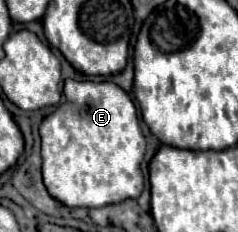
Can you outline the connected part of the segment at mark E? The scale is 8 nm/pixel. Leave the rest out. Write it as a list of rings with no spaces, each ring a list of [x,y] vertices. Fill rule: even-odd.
[[[65,80],[63,102],[41,122],[39,132],[45,188],[65,206],[99,208],[141,194],[145,136],[133,100],[115,82]]]

